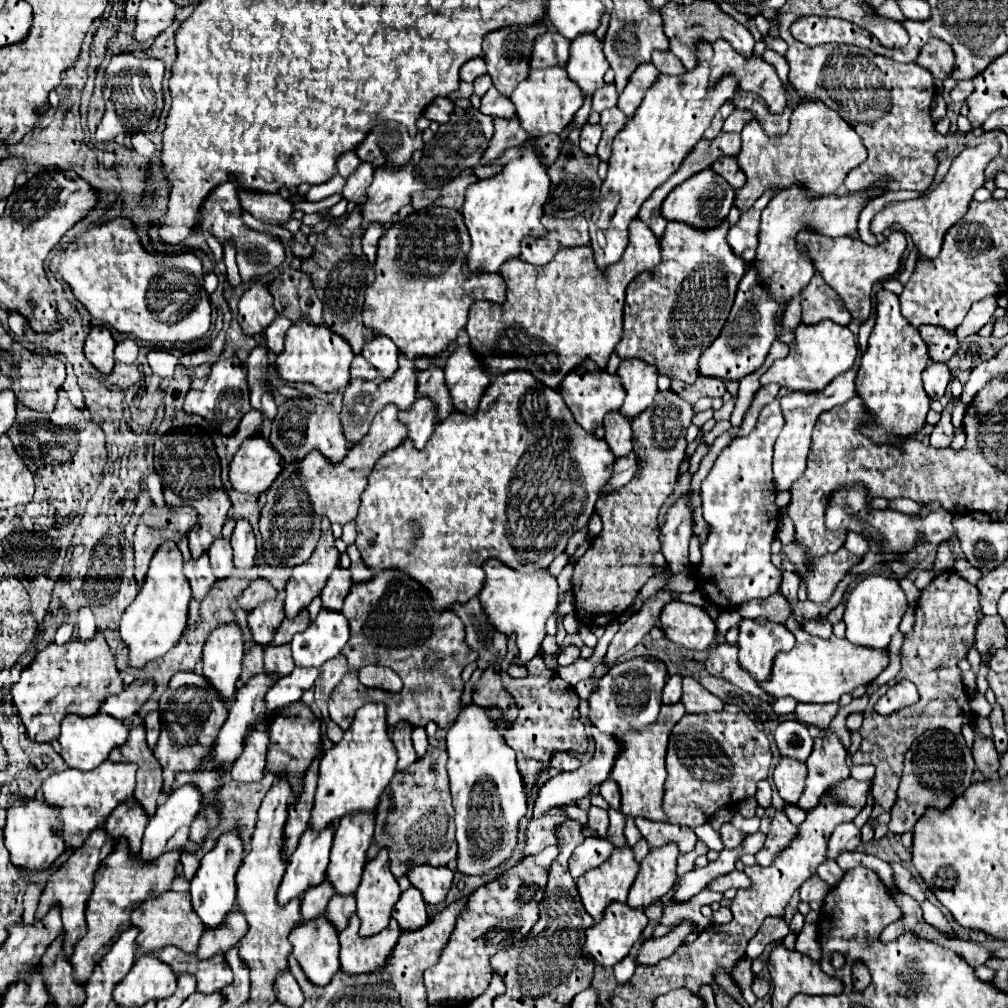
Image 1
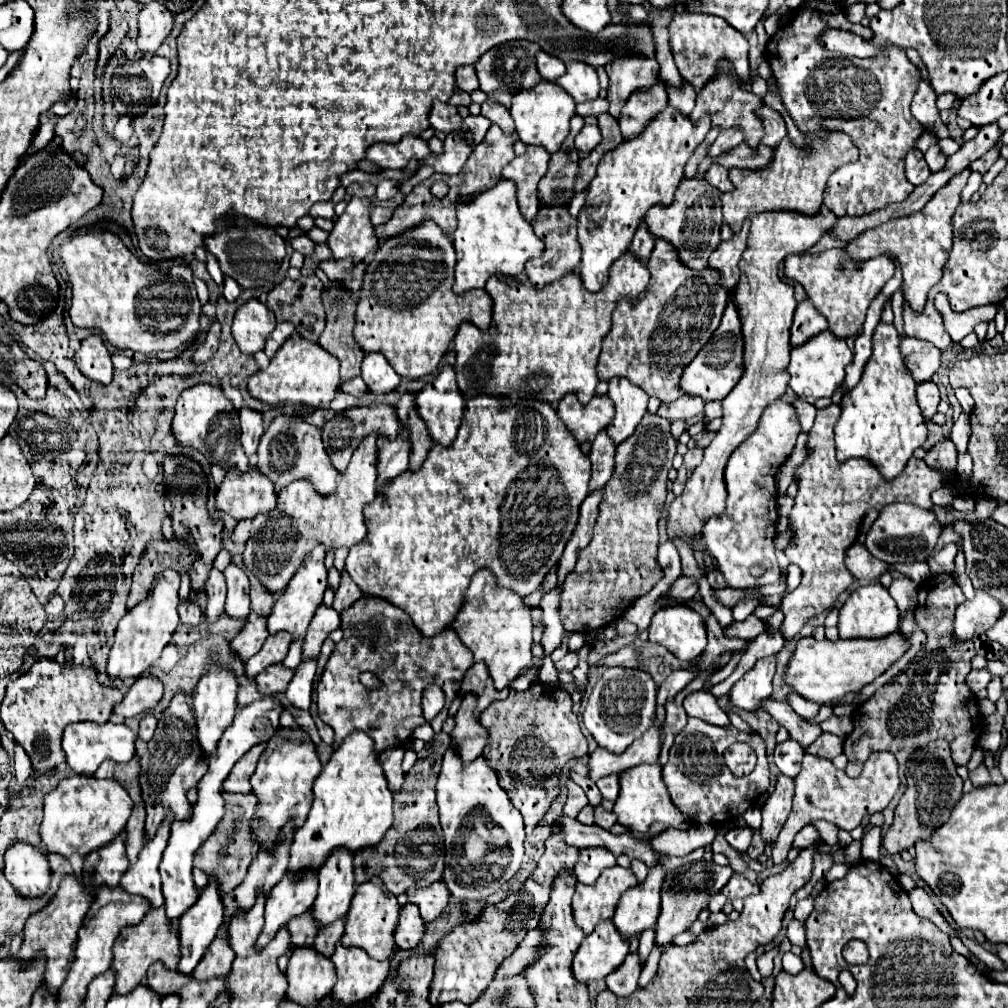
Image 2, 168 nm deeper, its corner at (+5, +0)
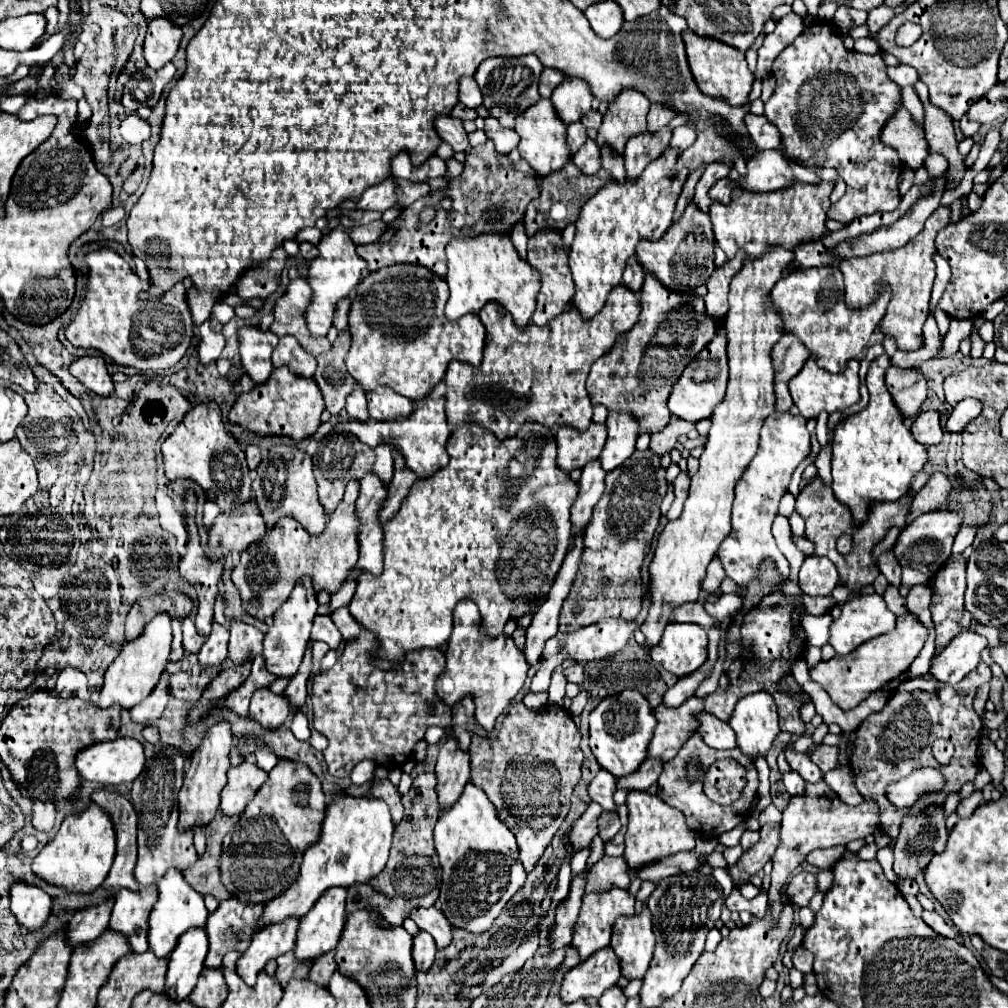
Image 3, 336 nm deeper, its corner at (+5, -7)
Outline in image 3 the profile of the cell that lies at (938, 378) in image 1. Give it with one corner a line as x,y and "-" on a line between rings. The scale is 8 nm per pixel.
935,409
921,411
911,419
911,433
923,445
937,445
941,441
941,425
939,413

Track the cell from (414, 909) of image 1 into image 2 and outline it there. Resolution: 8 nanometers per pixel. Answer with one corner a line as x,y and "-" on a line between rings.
407,904
401,908
399,914
399,926
395,930
395,940
401,950
411,950
417,948
425,932
425,922
419,916
419,908
415,904

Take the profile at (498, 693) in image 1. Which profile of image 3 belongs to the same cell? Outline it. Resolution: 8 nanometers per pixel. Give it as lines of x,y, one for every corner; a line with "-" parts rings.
447,739
437,759
437,795
441,809
451,807
463,793
465,783
471,777
471,755
459,747
457,739

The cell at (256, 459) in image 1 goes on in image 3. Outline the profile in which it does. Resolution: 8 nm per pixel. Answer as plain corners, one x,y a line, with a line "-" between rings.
253,499
241,503
243,513
219,513
209,529
209,545
223,545
225,549
245,551
253,541
267,533
265,521

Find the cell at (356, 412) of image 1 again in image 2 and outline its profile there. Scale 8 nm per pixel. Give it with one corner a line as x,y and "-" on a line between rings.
369,406
369,408
353,408
347,412
337,414
335,418
331,418
329,422
325,422
323,426
323,442
325,448
329,452
331,464
335,466
337,472
343,472
355,452
355,448
361,444
361,440
365,440
371,432
385,436
387,440
395,440
395,434
399,434
399,420
395,414
395,408
391,406

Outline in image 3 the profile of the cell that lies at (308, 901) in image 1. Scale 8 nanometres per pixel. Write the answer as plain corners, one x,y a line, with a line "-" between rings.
287,951
287,953
283,953
283,955
279,955
277,957
277,965
279,965
279,969
277,969
277,981
285,987
287,985
287,981
291,979
291,977
307,977
309,975
309,969
311,969
311,961
297,961
297,957
293,955
293,951

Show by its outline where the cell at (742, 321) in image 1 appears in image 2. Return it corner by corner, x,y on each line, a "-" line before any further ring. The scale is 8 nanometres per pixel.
729,300
727,308
723,312
723,320
721,320
719,328
715,330
715,336
711,336
711,340
699,350
699,354
691,360
691,364
687,364
679,386
685,394
701,396
703,402
723,400
723,396
727,396
731,392
731,388
739,382
739,378
743,376
743,360
741,358
743,358
741,320
739,320
733,300

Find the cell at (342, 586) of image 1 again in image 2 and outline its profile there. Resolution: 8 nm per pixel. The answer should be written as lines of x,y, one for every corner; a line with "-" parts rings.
319,606
311,624
309,624
309,632
303,640
303,656
319,656
321,644
323,640
339,628
339,614
333,608
327,606

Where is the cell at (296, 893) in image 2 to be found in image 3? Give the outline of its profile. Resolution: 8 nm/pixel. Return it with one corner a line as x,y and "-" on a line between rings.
287,917
283,923
265,925
259,929
247,951
237,961
237,973
247,985
255,985
257,973
265,967
269,959
283,955
285,951
295,949
299,919

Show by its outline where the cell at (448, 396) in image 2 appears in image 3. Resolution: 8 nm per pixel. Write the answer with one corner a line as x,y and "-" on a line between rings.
427,397
425,401
421,401
415,407
415,411
411,415
397,419
397,421
373,421
373,419
369,419
367,423
363,423
363,421
353,421
353,419
345,417
345,419
339,419
337,427
343,433
359,437
363,443
367,443
371,447
375,447
381,441
389,443
389,445
397,445
405,455
407,467
413,469
419,477
429,477
449,463
447,439
451,435
451,429
449,429
449,421
445,415
445,397
441,397
437,401

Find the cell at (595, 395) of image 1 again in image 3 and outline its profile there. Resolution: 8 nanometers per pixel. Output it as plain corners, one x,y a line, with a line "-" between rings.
591,423
587,431
577,431
575,427
561,425
555,441
557,441
557,463
561,469
571,471
575,467
583,467
591,459
601,455
601,449
607,439
605,423

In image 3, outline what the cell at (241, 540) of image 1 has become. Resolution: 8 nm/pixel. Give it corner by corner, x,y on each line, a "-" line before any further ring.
229,619
229,659
233,663
243,663
243,659
255,657
263,651
263,633
257,631
253,625
243,623
239,619

